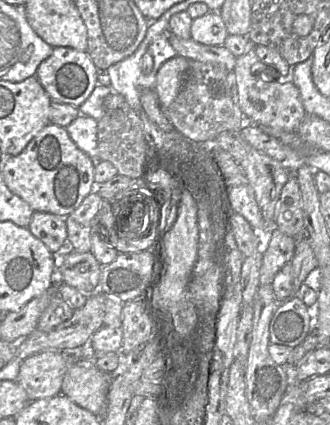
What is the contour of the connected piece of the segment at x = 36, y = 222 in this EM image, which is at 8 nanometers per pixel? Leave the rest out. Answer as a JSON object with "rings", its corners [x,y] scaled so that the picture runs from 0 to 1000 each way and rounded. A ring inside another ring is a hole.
{"rings":[[[106,496],[82,536],[161,598],[179,598],[203,581],[203,536],[191,511]]]}

